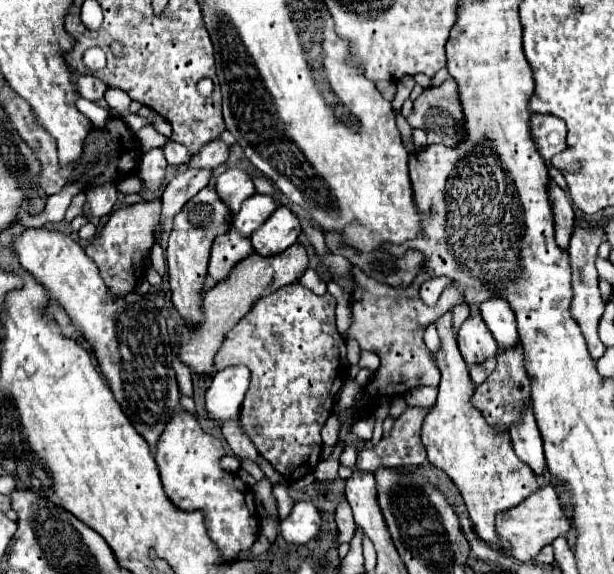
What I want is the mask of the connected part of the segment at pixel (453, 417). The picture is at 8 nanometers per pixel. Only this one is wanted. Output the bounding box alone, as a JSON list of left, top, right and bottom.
[422,311,538,555]

